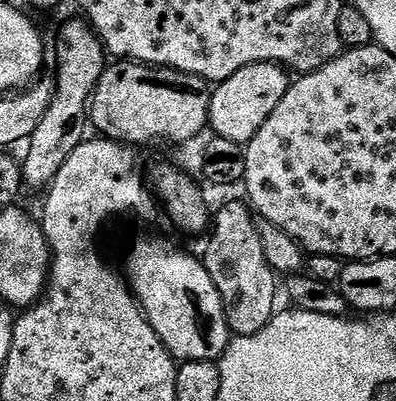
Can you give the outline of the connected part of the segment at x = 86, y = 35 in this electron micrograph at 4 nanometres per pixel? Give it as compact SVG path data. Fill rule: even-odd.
M82 18L79 19L69 20L60 29L59 36L55 39L55 63L59 66L59 75L54 76L55 96L45 117L41 117L41 125L37 125L37 129L31 134L30 140L26 144L27 159L22 160L23 181L28 188L40 187L43 189L50 185L57 177L57 173L61 173L61 165L65 165L65 161L69 161L69 153L73 153L73 149L77 149L77 145L84 143L89 135L91 99L99 87L104 69L109 65L109 56L102 39L96 35L94 27Z

